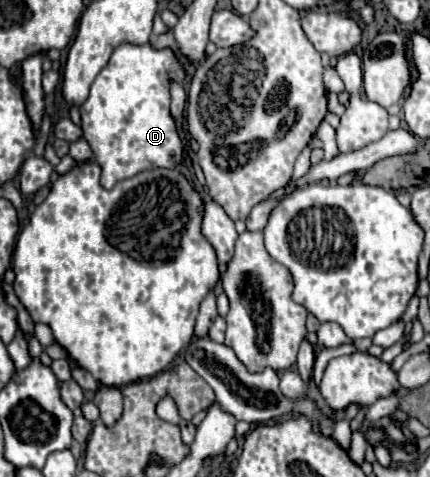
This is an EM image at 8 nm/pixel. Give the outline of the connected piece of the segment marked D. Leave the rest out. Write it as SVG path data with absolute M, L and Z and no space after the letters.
M124 42L114 50L110 62L94 80L90 88L90 96L80 104L80 126L86 142L92 148L94 160L102 168L100 184L106 190L110 190L116 182L132 178L144 170L180 168L184 160L184 146L176 130L176 122L170 114L170 84L172 82L184 84L184 78L186 78L186 70L172 48L154 48L152 42L146 44Z

